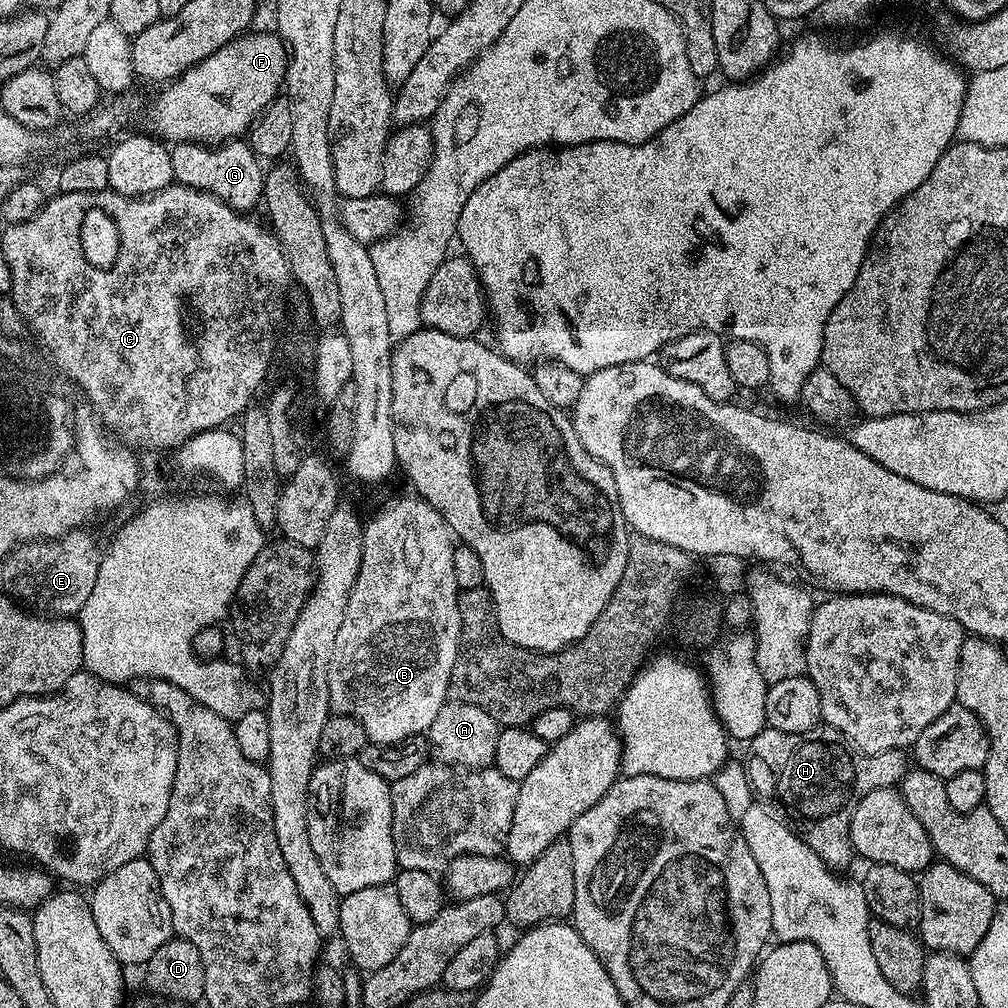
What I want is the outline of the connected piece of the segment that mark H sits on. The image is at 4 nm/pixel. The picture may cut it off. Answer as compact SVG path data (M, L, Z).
M766 726L753 740L747 741L746 748L749 752L746 771L753 793L764 792L763 799L772 800L768 801L771 807L795 836L802 838L802 842L806 842L806 846L810 846L810 850L814 850L814 854L822 858L825 866L833 870L844 870L840 868L854 860L850 842L850 818L854 810L858 810L858 802L862 802L862 798L866 798L870 790L899 785L910 771L909 757L903 751L886 750L871 754L857 752L850 747L841 732L827 726L817 726L802 734L786 734L782 730Z

